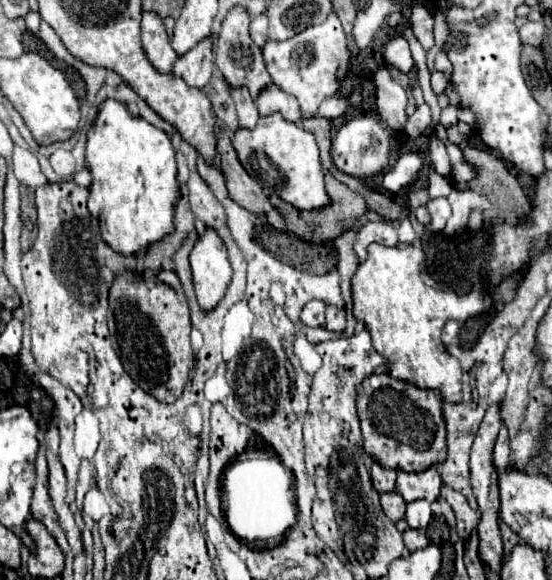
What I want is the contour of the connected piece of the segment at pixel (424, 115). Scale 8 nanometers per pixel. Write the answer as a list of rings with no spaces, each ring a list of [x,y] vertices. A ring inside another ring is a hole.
[[[422,104],[416,108],[416,112],[412,116],[408,116],[404,130],[408,132],[410,138],[418,138],[420,134],[424,134],[428,124],[430,124],[430,108],[428,108],[428,104]]]

